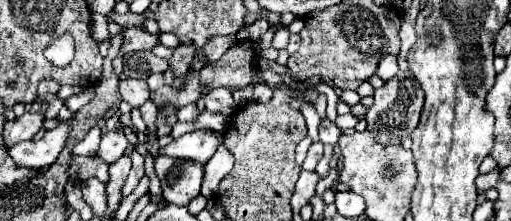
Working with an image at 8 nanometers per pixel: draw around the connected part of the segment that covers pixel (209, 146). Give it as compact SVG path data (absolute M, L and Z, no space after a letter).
M196 130L196 132L176 138L172 144L160 148L158 152L160 152L160 156L178 156L178 158L198 160L200 164L206 164L214 156L218 144L220 144L220 140L216 136L216 132Z

